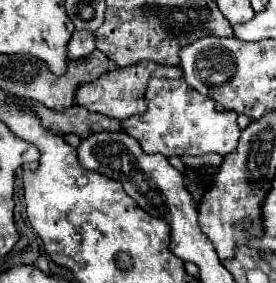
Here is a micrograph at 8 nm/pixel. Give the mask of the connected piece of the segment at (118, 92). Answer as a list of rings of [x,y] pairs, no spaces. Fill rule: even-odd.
[[[142,61],[142,63],[136,63],[136,65],[128,65],[128,67],[118,67],[118,69],[112,69],[108,73],[104,73],[102,77],[98,77],[96,81],[110,81],[110,85],[104,85],[98,87],[98,89],[84,89],[80,87],[78,89],[78,103],[80,105],[86,105],[88,109],[94,109],[96,113],[106,113],[108,117],[114,117],[114,119],[128,119],[136,113],[144,113],[148,107],[146,107],[146,87],[148,87],[148,81],[152,77],[162,77],[162,79],[182,79],[184,73],[180,67],[170,67],[170,65],[160,65],[160,63],[154,63],[154,61]]]

